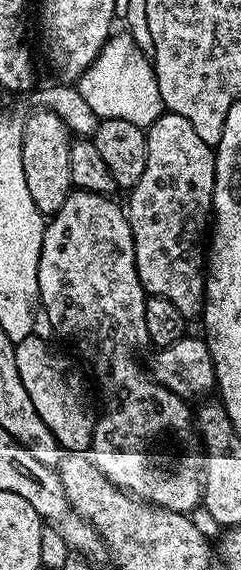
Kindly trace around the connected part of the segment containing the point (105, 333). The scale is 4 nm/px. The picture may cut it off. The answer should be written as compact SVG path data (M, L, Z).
M71 190L64 205L60 205L58 212L45 224L38 266L38 303L51 329L60 338L67 339L94 370L94 379L102 394L102 411L100 407L88 454L100 473L104 473L119 491L133 495L135 499L169 511L190 513L202 502L202 466L206 457L192 418L191 404L157 383L147 364L138 360L138 354L151 346L144 325L144 305L148 296L136 273L130 221L125 210L121 206L118 208L112 200L109 194Z

